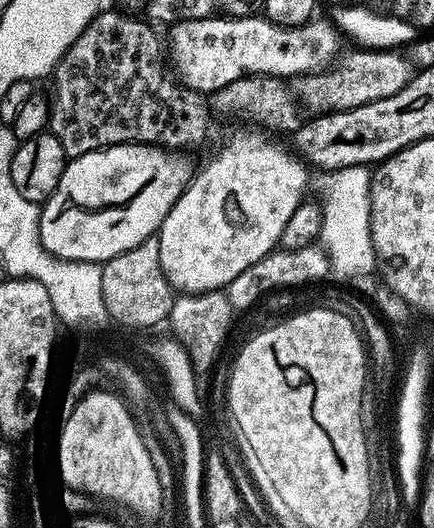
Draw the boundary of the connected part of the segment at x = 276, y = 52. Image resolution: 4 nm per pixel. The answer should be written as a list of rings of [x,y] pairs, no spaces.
[[[264,16],[217,17],[172,23],[169,42],[167,38],[167,58],[176,77],[190,90],[214,92],[232,81],[255,74],[289,80],[320,71],[331,58],[338,57],[339,31],[329,20],[310,20],[303,26],[281,26]]]

